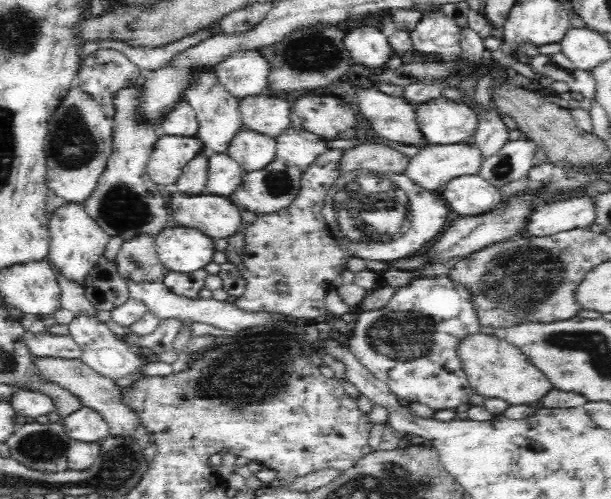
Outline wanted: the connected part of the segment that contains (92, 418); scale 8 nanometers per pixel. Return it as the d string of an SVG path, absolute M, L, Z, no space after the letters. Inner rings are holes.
M84 406L63 418L62 424L68 437L81 444L100 443L110 435L107 421L98 412Z

